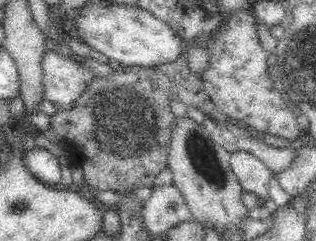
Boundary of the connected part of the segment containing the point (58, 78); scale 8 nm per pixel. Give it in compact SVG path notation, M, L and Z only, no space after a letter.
M55 52L42 54L40 67L44 96L54 103L56 109L71 110L86 86L96 77L92 67L82 67Z

